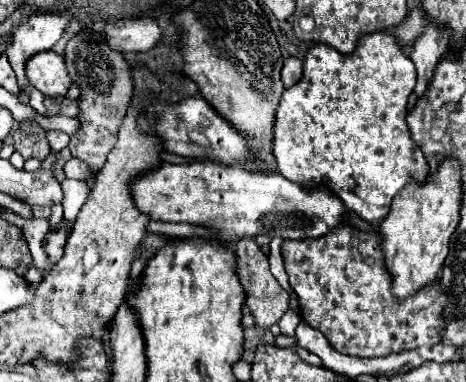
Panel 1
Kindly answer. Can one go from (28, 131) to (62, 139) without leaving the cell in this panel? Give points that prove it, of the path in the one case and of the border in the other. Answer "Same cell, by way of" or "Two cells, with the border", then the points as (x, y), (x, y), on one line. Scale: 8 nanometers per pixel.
Two cells, with the border (47, 132), (46, 137), (48, 138), (48, 143), (51, 147), (51, 152)

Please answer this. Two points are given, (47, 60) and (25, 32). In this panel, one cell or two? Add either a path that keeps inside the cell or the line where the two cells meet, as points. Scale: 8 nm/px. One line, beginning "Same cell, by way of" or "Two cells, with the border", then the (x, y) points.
Two cells, with the border (29, 83), (29, 79), (25, 70), (25, 66), (28, 62), (28, 59), (31, 59), (34, 55), (36, 55), (36, 53), (52, 50)

